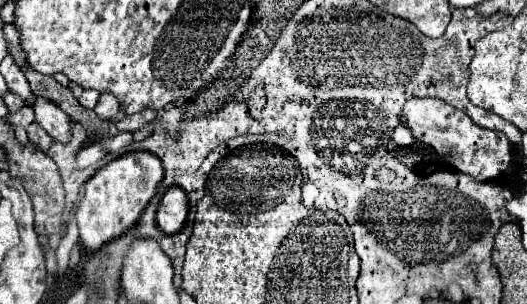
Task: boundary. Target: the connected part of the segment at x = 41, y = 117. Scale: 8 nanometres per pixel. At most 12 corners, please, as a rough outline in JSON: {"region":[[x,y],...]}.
{"region":[[44,97],[34,113],[54,141],[72,139],[70,117]]}

